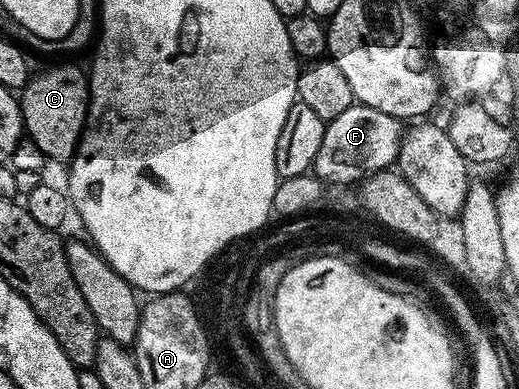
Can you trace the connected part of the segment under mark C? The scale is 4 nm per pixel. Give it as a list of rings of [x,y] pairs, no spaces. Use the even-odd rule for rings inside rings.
[[[60,65],[31,78],[18,97],[24,116],[24,133],[34,142],[49,162],[71,162],[88,117],[88,77],[76,65]]]

